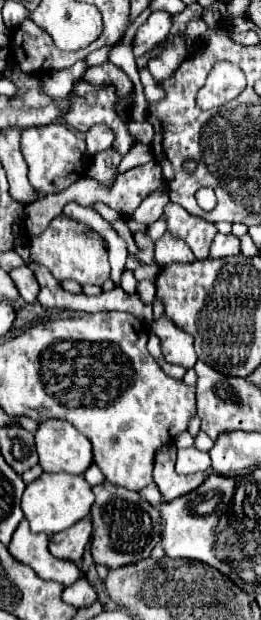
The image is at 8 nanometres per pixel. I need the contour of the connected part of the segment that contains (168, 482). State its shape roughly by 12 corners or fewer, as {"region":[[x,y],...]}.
{"region":[[175,444],[159,448],[153,478],[171,502],[199,488],[205,474],[175,472]]}

